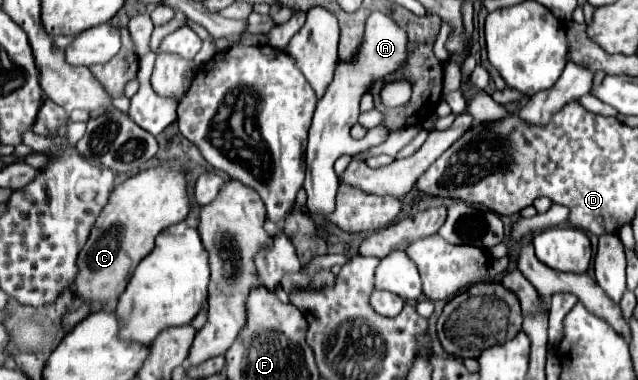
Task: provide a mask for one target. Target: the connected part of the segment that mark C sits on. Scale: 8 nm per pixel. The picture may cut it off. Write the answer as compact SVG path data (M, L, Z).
M164 160L154 168L134 174L116 186L106 208L96 218L90 238L78 254L76 288L82 300L106 302L118 298L134 268L154 248L154 238L168 226L182 222L190 212L188 172L180 160Z

